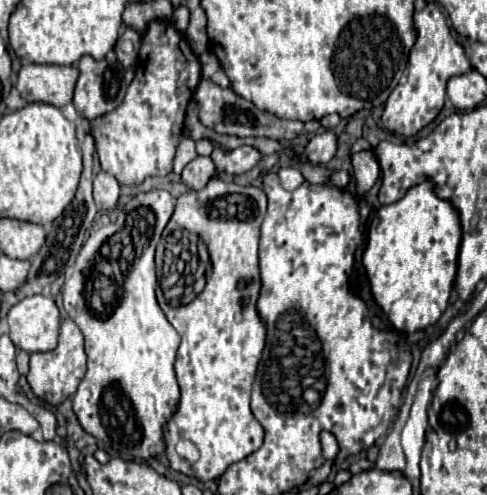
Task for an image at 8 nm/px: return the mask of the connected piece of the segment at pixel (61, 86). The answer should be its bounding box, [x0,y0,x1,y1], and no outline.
[16,65,78,107]

